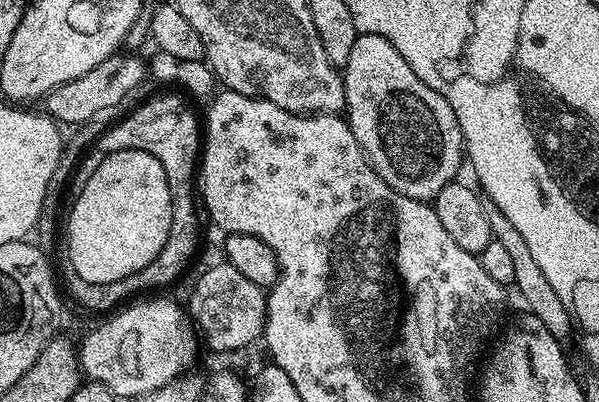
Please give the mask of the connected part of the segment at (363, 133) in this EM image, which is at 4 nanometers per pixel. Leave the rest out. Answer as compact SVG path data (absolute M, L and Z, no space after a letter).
M359 34L356 44L352 44L352 53L348 56L344 69L341 71L344 92L346 93L345 117L350 123L352 132L365 152L371 164L387 184L397 194L408 196L412 200L430 202L449 182L459 177L458 169L464 166L464 143L460 124L456 120L456 112L412 68L408 68L408 60L384 40L384 36Z

